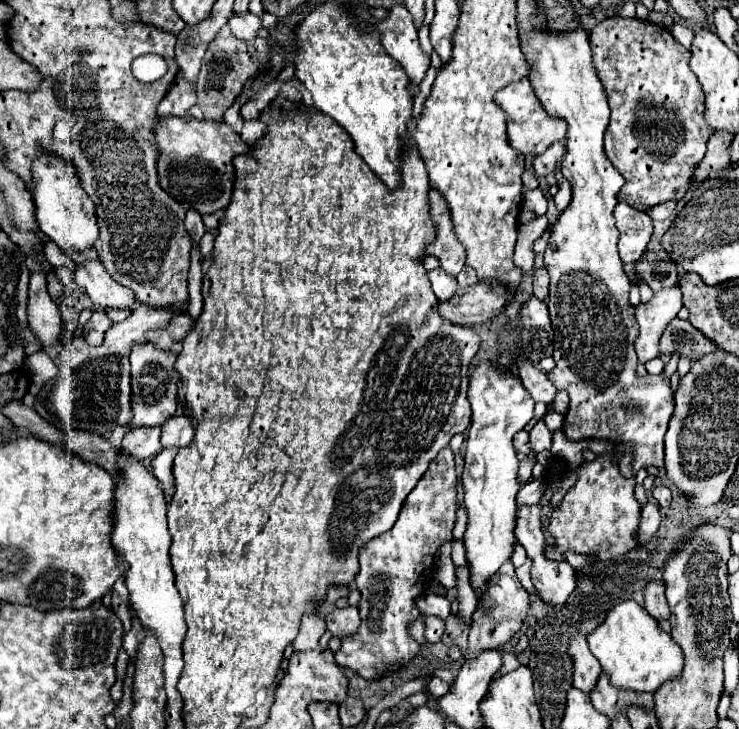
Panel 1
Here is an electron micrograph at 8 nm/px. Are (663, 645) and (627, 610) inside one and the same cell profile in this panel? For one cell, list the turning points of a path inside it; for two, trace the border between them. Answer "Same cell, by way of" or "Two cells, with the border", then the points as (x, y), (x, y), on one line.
Same cell, by way of (638, 616)

